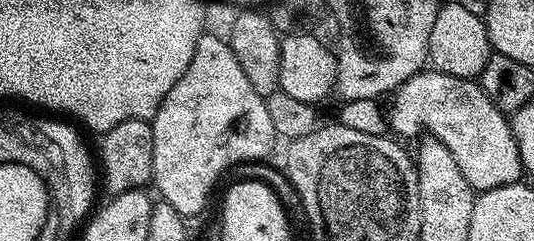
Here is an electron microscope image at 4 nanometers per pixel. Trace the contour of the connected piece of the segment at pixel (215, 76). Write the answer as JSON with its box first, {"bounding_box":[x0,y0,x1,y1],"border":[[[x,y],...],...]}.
{"bounding_box":[150,36,278,218],"border":[[[200,36],[186,74],[174,82],[150,121],[154,142],[151,183],[160,191],[159,199],[174,206],[180,216],[191,218],[207,206],[216,179],[227,168],[268,158],[278,137],[264,102],[265,97],[250,86],[250,78],[238,66],[227,39]]]}

